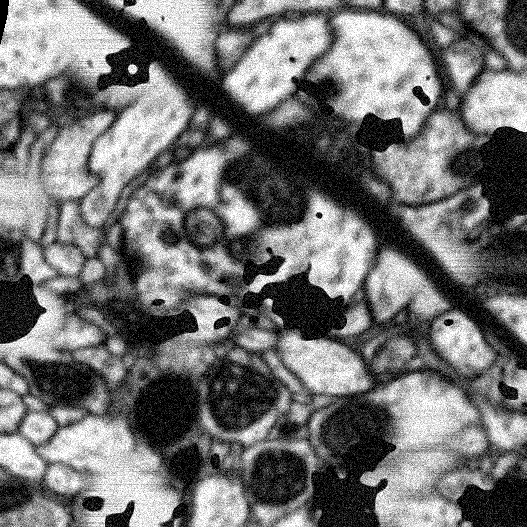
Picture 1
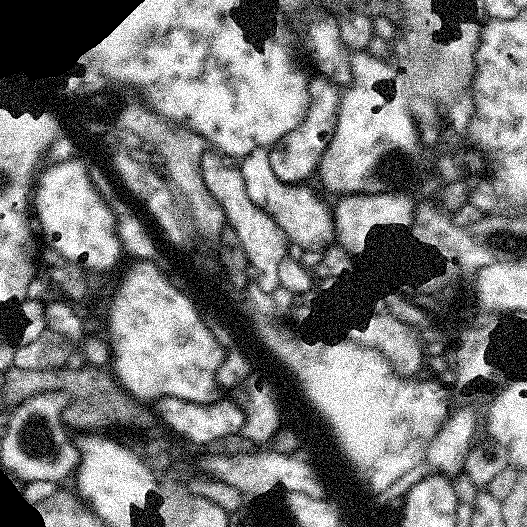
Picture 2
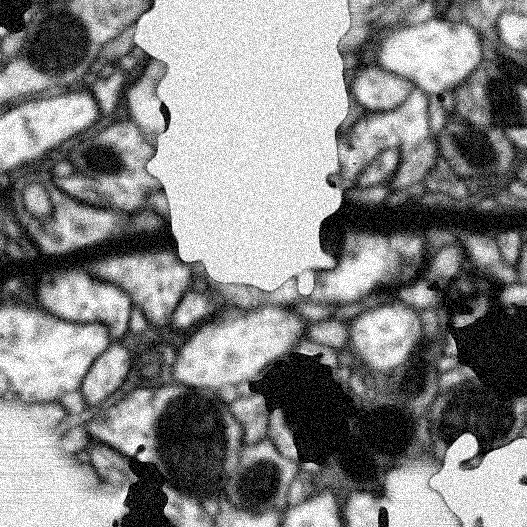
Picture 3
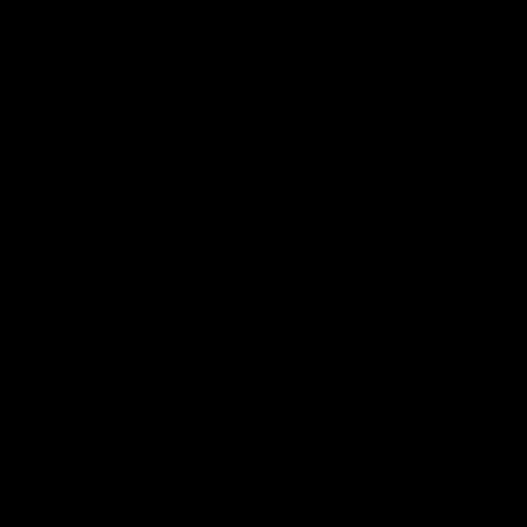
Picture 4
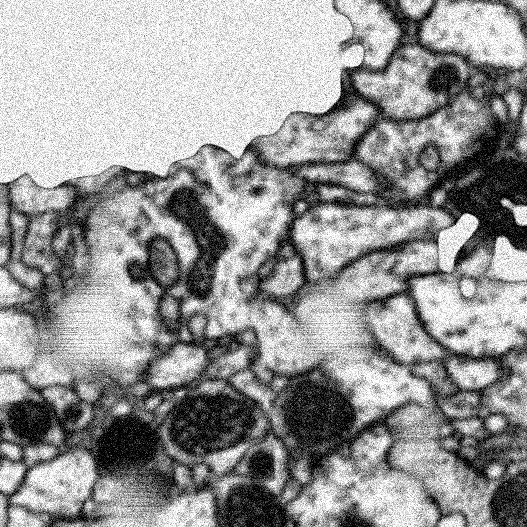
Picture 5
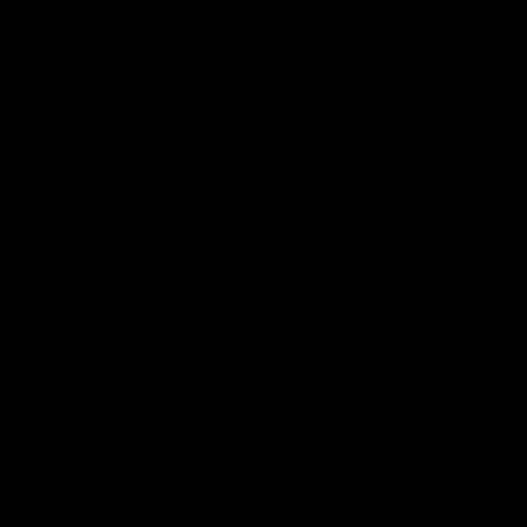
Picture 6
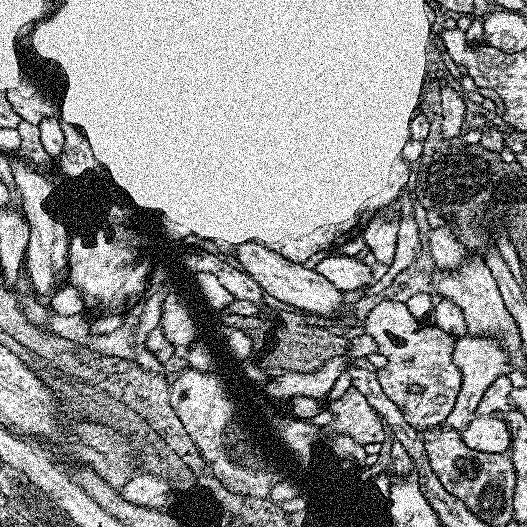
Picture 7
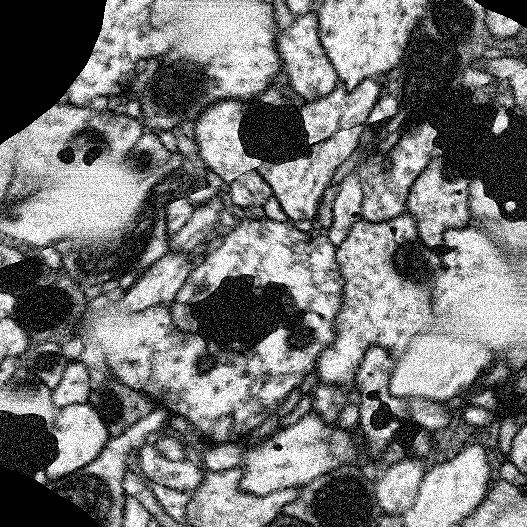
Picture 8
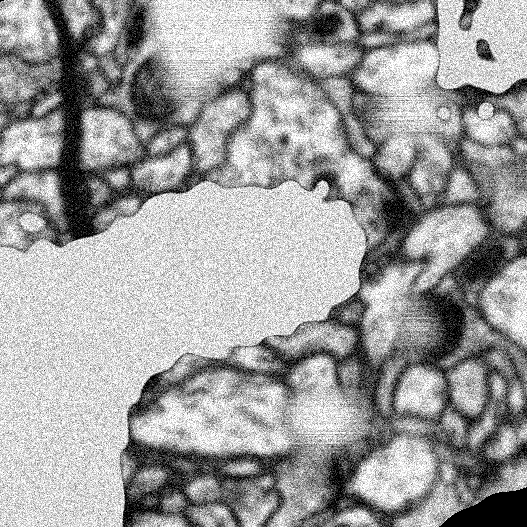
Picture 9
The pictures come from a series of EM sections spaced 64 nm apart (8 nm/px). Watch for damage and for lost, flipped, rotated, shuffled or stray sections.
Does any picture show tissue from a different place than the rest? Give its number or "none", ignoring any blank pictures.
7

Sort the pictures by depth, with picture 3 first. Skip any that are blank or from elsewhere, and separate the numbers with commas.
3, 1, 5, 8, 9, 2

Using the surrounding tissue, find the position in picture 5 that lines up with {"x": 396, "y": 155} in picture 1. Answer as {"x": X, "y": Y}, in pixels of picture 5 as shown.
{"x": 372, "y": 83}

